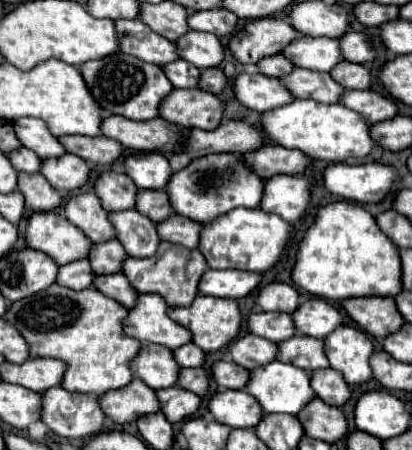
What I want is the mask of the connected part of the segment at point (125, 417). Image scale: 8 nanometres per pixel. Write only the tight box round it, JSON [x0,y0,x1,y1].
[99,379,159,423]

